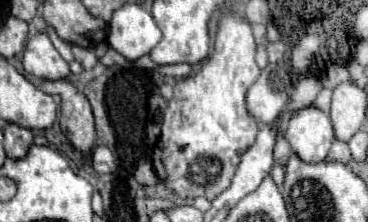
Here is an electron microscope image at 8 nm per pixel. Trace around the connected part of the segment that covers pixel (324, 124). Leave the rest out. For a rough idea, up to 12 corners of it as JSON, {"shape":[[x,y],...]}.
{"shape":[[317,107],[299,109],[285,133],[305,163],[325,159],[333,123]]}

